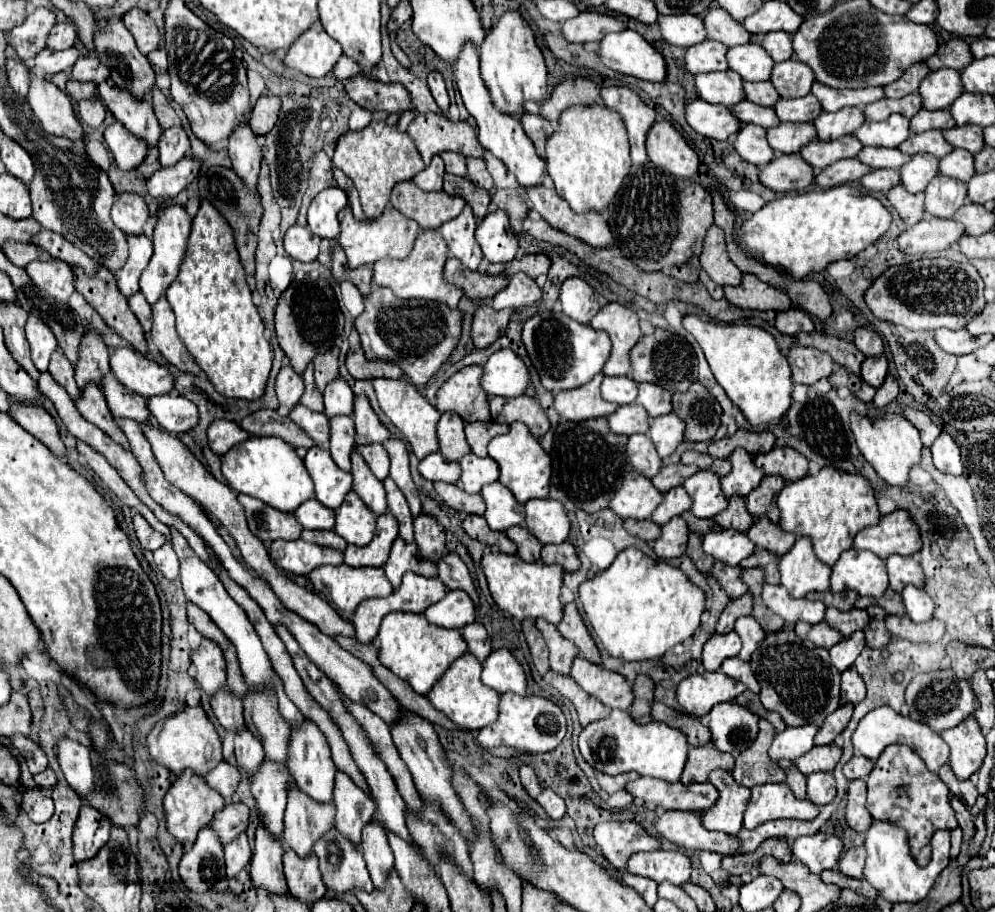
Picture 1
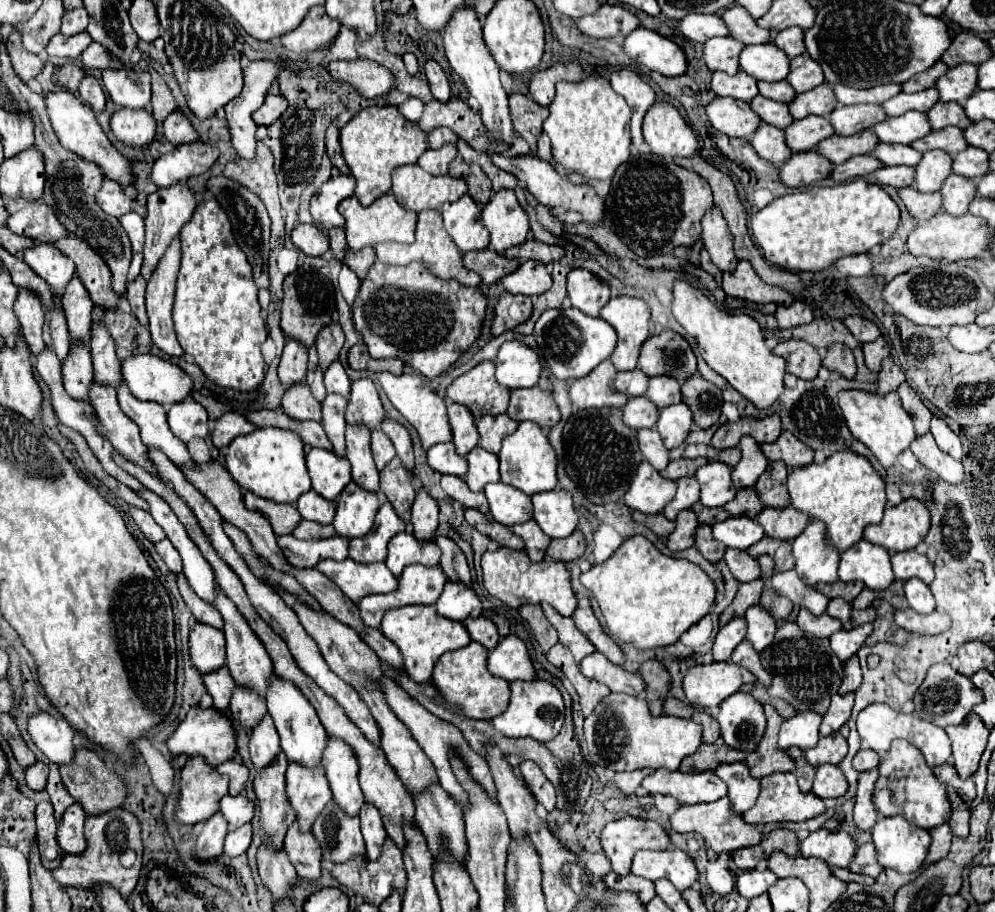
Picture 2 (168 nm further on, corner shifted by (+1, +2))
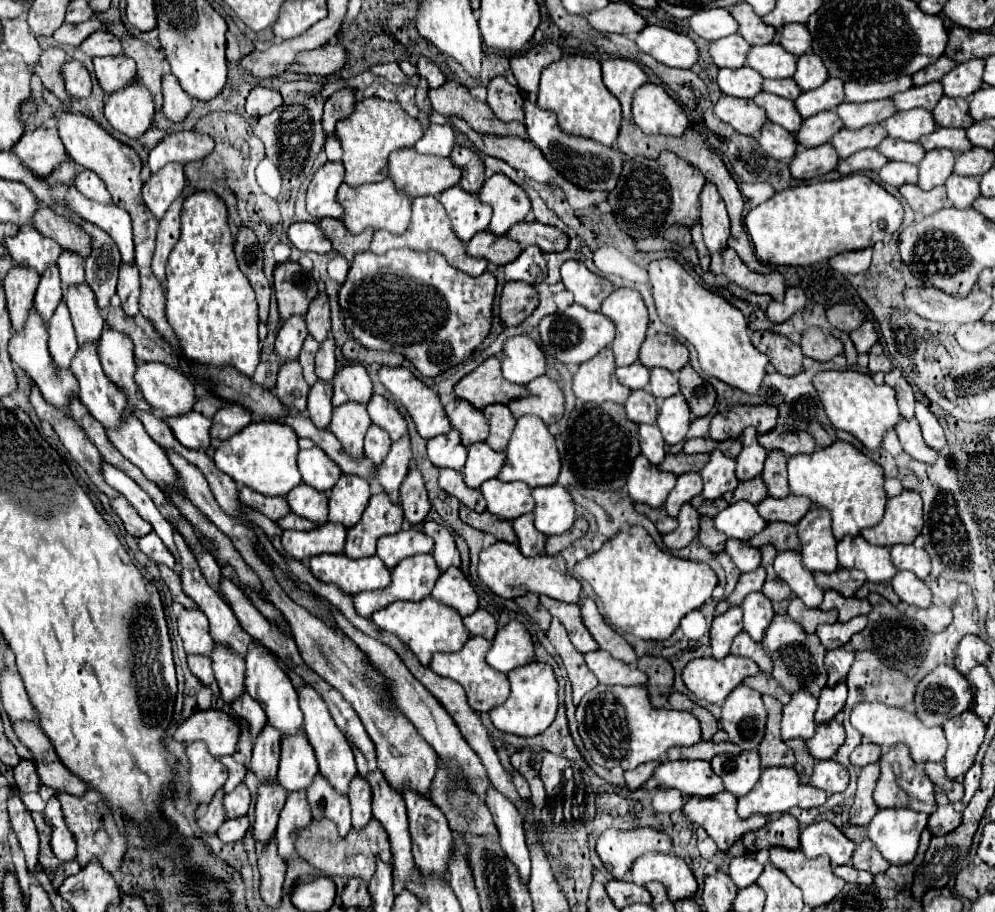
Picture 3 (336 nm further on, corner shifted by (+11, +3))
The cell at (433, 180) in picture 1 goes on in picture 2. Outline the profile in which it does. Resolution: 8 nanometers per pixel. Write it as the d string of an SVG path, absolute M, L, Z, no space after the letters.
M444 145L438 151L426 149L426 153L418 159L418 165L432 175L446 175L448 165L450 161L454 161L456 155L458 155L458 149L454 145Z

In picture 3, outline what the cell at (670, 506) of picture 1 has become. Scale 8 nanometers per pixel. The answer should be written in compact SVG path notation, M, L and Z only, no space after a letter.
M688 472L688 474L680 474L676 480L676 486L672 488L672 492L668 494L666 502L664 502L664 510L668 512L668 516L676 518L678 510L684 502L690 502L694 496L698 496L702 492L702 480L700 474L696 472Z

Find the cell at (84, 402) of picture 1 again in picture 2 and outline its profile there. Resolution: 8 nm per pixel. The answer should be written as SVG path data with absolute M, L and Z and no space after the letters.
M70 345L66 361L62 361L62 377L66 391L74 399L88 401L88 387L92 381L92 359L88 345L82 345L82 349L74 349L74 345Z

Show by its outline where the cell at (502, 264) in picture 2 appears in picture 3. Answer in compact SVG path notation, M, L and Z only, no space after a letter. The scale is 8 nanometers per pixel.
M490 232L476 234L466 246L468 256L486 260L496 266L506 266L506 264L514 262L518 258L520 250L522 250L520 244L512 244L512 240L508 240L506 236L496 240L496 236L492 236Z

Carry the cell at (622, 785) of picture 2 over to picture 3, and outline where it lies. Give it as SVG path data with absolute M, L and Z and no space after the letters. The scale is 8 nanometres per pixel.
M648 762L648 764L640 764L640 766L638 766L638 768L634 768L634 770L624 772L626 788L628 788L628 790L636 790L636 788L640 788L640 786L642 786L650 776L652 776L654 768L656 768L656 764Z

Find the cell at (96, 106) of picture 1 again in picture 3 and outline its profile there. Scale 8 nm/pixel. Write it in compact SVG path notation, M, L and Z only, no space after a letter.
M68 60L68 64L64 64L64 82L68 94L74 98L88 98L92 94L90 74L78 60Z

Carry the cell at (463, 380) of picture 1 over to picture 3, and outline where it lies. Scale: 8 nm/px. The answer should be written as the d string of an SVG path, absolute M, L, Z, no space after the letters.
M492 356L484 360L476 370L466 374L454 386L454 394L470 402L474 408L482 410L488 404L508 404L510 400L528 396L528 390L526 386L504 380L500 372L500 360Z

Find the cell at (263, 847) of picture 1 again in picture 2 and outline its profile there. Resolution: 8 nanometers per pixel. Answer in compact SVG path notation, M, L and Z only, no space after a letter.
M278 755L278 765L270 765L254 779L254 791L260 801L260 825L272 847L282 847L288 825L294 821L294 813L290 813L290 801L286 801L286 773L288 761Z

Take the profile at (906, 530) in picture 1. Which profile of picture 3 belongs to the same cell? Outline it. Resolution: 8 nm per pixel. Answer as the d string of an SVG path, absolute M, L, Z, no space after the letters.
M904 490L900 496L888 498L884 518L872 526L864 528L860 534L870 544L880 540L882 546L912 544L922 530L922 498L918 492Z

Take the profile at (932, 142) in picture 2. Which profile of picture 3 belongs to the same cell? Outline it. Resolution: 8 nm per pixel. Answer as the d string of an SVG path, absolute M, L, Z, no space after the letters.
M936 128L932 134L922 136L918 144L922 144L922 148L926 148L926 151L934 150L934 148L948 148L956 154L972 148L962 128Z

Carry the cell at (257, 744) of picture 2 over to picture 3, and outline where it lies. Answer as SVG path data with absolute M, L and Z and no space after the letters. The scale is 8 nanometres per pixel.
M244 694L244 700L236 700L236 704L232 704L232 710L238 718L242 718L248 724L250 742L256 742L258 734L262 732L262 728L266 724L266 714L260 708L260 704L256 704L256 700L252 700L248 694Z

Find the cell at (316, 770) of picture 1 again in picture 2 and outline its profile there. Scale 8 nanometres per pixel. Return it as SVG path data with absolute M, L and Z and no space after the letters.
M272 677L270 689L266 691L266 703L268 703L268 713L272 715L276 723L276 731L280 735L280 747L286 753L288 761L294 761L306 767L320 765L322 751L326 747L326 729L322 729L322 723L318 721L314 707L306 701L302 691L296 685L290 685L290 681Z

